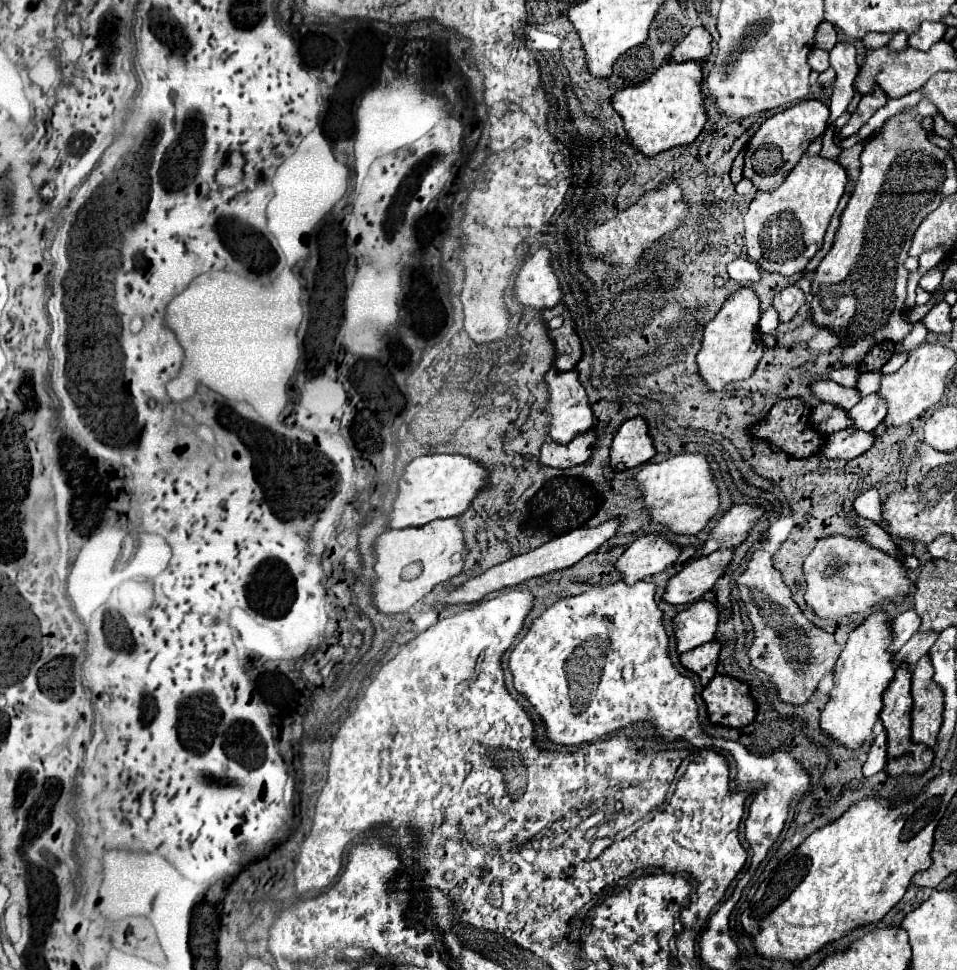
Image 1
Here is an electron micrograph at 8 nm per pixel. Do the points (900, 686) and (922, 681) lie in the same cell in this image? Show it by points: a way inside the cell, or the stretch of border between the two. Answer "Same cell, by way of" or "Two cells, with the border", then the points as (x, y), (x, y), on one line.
Two cells, with the border (912, 672), (912, 738), (913, 741), (915, 741), (915, 743), (925, 744), (927, 745), (927, 747), (930, 747), (934, 750)

